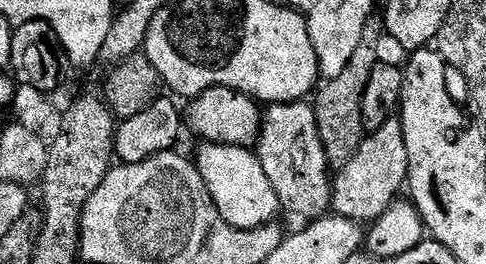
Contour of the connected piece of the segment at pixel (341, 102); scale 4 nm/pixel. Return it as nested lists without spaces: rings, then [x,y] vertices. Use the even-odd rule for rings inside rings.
[[[370,21],[366,25],[358,49],[354,49],[354,57],[350,57],[350,62],[346,64],[346,69],[342,69],[338,77],[327,80],[314,95],[318,137],[322,141],[329,164],[336,169],[345,167],[350,157],[358,153],[360,143],[366,134],[362,125],[362,93],[366,93],[370,73],[374,73],[378,62],[376,50],[380,47],[380,31],[382,35],[381,24]]]

